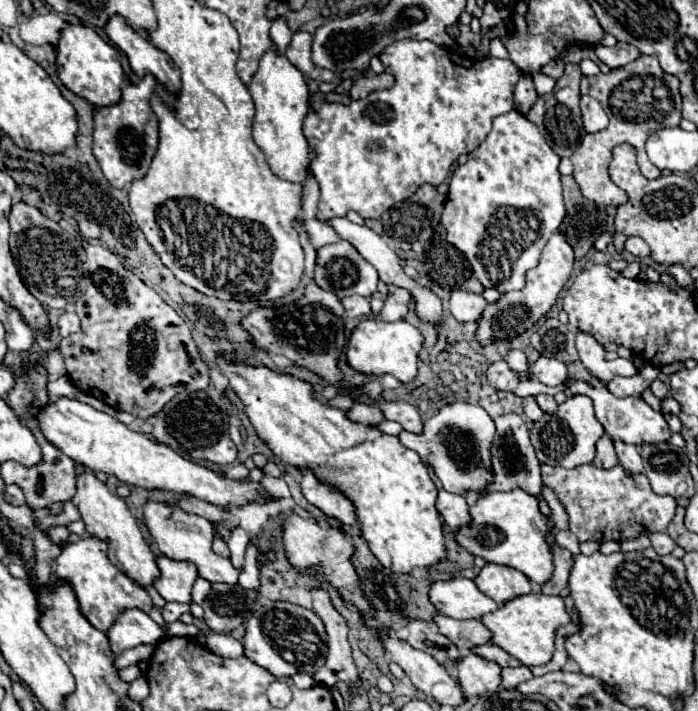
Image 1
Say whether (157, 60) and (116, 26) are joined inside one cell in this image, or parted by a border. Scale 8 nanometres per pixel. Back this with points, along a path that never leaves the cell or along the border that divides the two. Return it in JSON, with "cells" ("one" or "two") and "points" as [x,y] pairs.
{"cells":"one","points":[[144,48]]}

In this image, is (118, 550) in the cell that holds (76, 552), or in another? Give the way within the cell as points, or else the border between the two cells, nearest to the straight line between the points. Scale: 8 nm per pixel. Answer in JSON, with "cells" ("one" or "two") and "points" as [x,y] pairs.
{"cells":"two","points":[[86,534],[106,541],[109,561],[119,571],[122,571],[125,575],[131,577],[133,581],[146,588]]}

